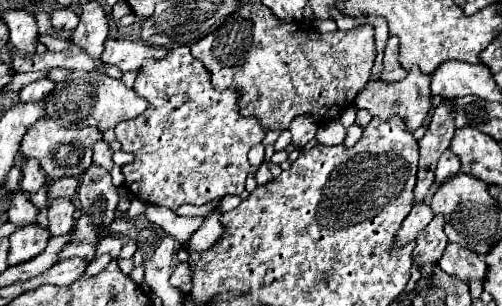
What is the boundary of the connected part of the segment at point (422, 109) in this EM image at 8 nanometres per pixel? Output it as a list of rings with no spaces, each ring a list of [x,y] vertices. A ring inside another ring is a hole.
[[[417,67],[409,71],[409,75],[403,81],[397,83],[367,83],[365,89],[357,95],[355,105],[359,109],[367,109],[373,117],[379,117],[381,121],[389,121],[391,117],[399,117],[407,123],[407,131],[415,133],[425,123],[425,117],[431,109],[431,91],[429,91],[429,77],[425,73],[419,73]]]

